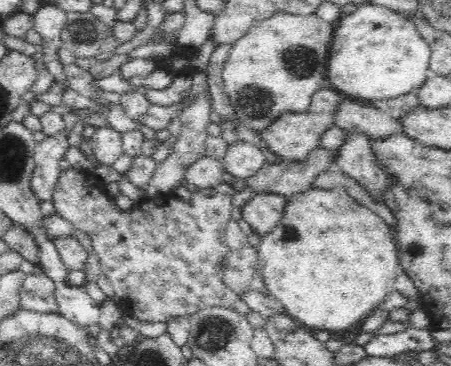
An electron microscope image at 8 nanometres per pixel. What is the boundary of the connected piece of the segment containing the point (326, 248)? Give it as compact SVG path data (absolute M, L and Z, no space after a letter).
M311 187L304 192L292 195L287 199L281 221L271 230L271 233L261 237L257 248L259 261L262 265L262 276L268 292L279 300L279 303L283 304L285 312L302 326L307 325L309 328L328 332L349 331L352 325L355 325L358 321L363 321L378 307L379 303L383 303L385 298L395 291L393 286L395 285L395 276L399 269L400 260L400 251L395 241L395 233L381 216L378 216L368 207L361 206L344 189L328 190Z

